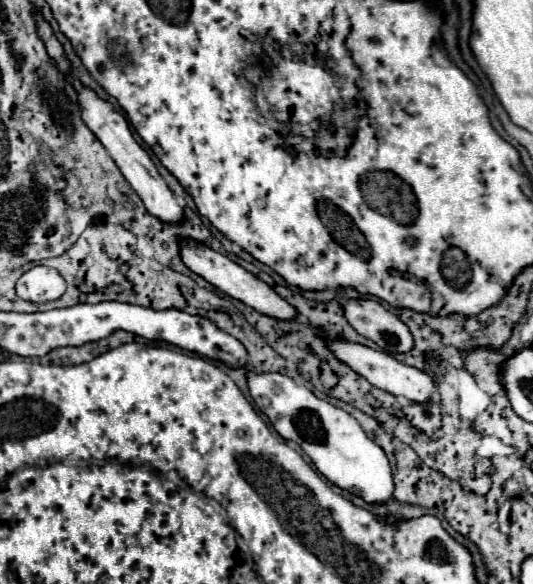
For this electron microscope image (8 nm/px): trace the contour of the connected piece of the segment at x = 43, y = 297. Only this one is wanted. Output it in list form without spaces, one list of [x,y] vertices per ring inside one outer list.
[[[34,266],[24,272],[16,282],[16,294],[28,302],[50,302],[58,300],[66,290],[62,274],[48,266]]]

